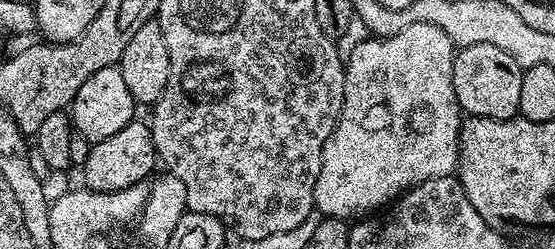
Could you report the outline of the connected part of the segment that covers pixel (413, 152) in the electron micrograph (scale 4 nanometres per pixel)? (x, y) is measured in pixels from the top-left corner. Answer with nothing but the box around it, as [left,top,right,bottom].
[315,22,464,220]

